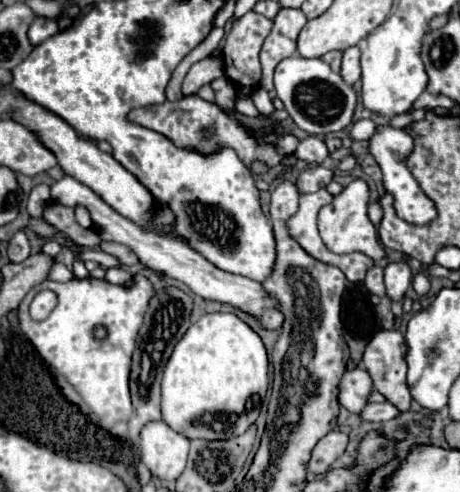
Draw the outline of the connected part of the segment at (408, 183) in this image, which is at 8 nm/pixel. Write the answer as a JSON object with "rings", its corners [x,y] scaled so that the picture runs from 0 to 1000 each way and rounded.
{"rings":[[[824,254],[815,274],[802,283],[802,311],[815,319],[815,327],[824,331],[828,348],[833,348],[833,372],[837,372],[837,384],[859,400],[859,425],[863,425],[863,437],[889,453],[902,453],[902,457],[924,457],[933,449],[941,449],[950,441],[950,429],[946,429],[946,417],[937,413],[937,404],[928,404],[915,388],[915,380],[907,376],[907,368],[898,364],[898,356],[889,352],[889,343],[880,339],[876,323],[893,311],[893,278],[876,266],[876,262],[863,262],[863,258],[850,258],[850,254]]]}

